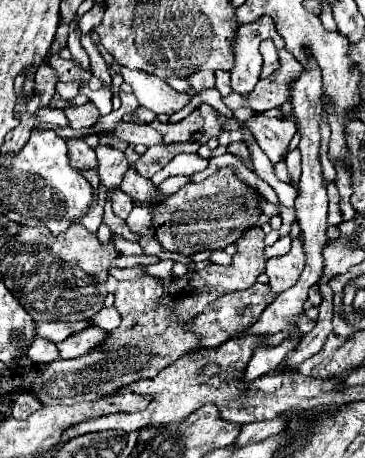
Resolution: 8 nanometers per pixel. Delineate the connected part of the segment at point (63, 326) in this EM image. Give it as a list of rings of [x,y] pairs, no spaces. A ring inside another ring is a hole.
[[[89,320],[85,322],[35,322],[35,338],[45,338],[53,344],[57,342],[63,342],[69,334],[77,332],[77,330],[83,330],[89,326]]]

